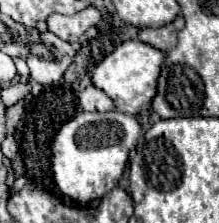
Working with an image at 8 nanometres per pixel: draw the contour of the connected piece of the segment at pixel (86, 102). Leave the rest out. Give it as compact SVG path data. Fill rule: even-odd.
M89 85L85 91L77 93L78 107L82 111L99 111L99 113L107 113L113 109L111 99L101 91L95 89L93 85Z

